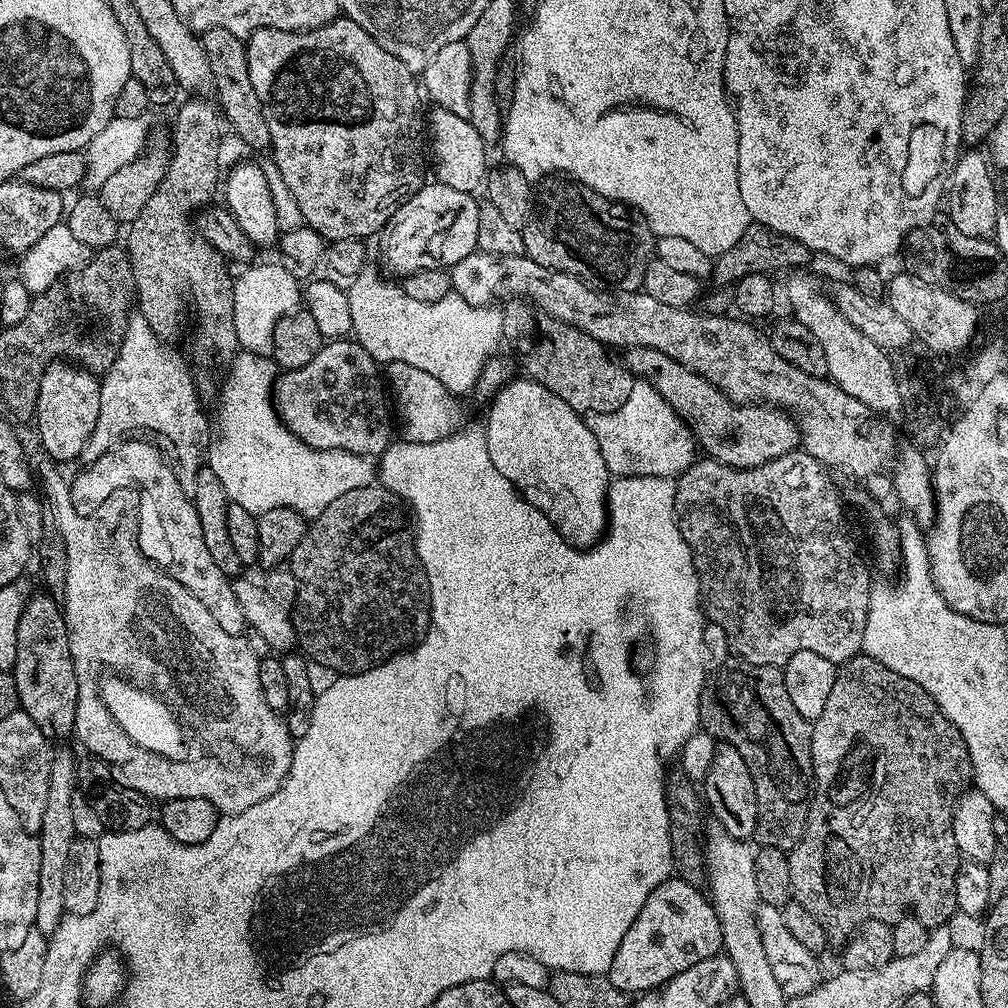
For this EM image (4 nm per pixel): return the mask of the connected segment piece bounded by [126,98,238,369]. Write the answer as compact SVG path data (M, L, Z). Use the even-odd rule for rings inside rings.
M188 98L188 101L181 106L176 112L176 121L172 124L172 144L170 143L170 155L168 158L168 169L166 170L166 178L162 178L162 182L158 186L158 190L154 190L154 198L150 198L150 202L146 202L146 206L142 206L142 214L138 214L138 218L130 221L132 228L128 232L128 244L126 243L126 251L129 256L130 266L133 267L133 282L135 284L134 300L138 305L140 303L139 315L145 324L150 326L150 330L159 336L161 341L168 342L171 336L176 336L180 332L180 323L184 320L184 299L189 296L192 299L192 308L196 311L196 329L192 332L192 356L196 359L195 367L200 368L216 368L227 365L232 357L238 351L236 342L236 331L234 330L234 279L233 273L228 273L229 265L224 259L224 255L218 250L214 250L214 246L210 246L210 242L206 242L206 238L202 238L194 227L192 215L199 213L200 209L207 208L213 203L212 195L217 194L218 185L222 180L222 172L220 174L220 128L222 129L222 118L215 107L212 108L206 101L200 100L204 98Z

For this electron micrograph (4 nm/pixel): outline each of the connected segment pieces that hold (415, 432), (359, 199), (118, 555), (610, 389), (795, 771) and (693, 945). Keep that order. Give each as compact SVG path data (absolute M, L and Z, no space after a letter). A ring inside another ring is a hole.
M390 362L386 366L386 388L394 405L394 416L398 421L398 432L410 444L429 444L445 440L455 431L458 406L454 394L434 374L418 370L418 366L406 366L406 362Z
M337 18L331 20L326 26L315 28L309 32L287 32L286 30L274 30L273 28L263 28L252 33L246 40L246 62L250 72L250 86L254 86L254 94L258 94L258 102L262 106L262 114L266 114L266 126L270 126L270 145L271 159L275 161L278 170L282 174L282 180L286 182L286 186L290 188L290 193L298 202L298 209L301 210L303 223L309 228L313 228L316 233L323 236L325 241L331 242L334 240L358 240L363 241L364 236L375 237L386 226L386 222L390 222L390 218L394 214L394 210L398 210L398 206L402 206L402 202L409 200L418 189L423 188L426 183L424 177L424 160L426 164L426 112L425 109L420 109L420 96L422 100L422 88L418 83L417 77L408 69L406 62L398 62L398 58L394 58L394 54L390 54L390 50L382 50L382 46L378 46L378 42L374 42L374 38L370 38L370 34L366 34L366 30L362 30L362 26L358 26L358 22L347 18Z
M20 426L17 427L16 433L18 434L18 442L22 442L22 446L26 450L26 458L30 462L33 473L38 477L39 483L40 480L44 483L42 496L50 509L51 523L55 524L58 534L62 534L62 542L66 542L66 586L62 597L62 607L64 609L64 621L68 627L68 637L70 638L70 654L74 658L74 674L78 678L75 739L78 738L85 744L87 750L90 751L87 753L90 753L111 768L117 782L122 782L122 786L126 786L130 790L138 790L138 794L148 797L149 801L152 802L163 802L174 798L206 798L206 802L213 804L217 812L235 814L242 810L250 810L250 806L254 806L254 802L262 802L262 798L270 798L270 794L274 794L274 790L278 790L278 786L282 786L282 782L290 770L294 738L288 733L285 717L279 712L270 710L266 698L262 698L262 682L258 679L258 666L260 665L261 657L256 656L254 650L250 650L250 646L244 636L226 634L226 630L222 630L222 626L218 626L218 622L214 622L213 616L210 615L210 610L206 610L206 606L202 606L202 602L198 602L198 598L194 598L194 594L190 594L190 590L186 590L186 586L182 586L182 582L178 582L172 576L169 576L163 568L157 568L152 561L140 553L138 544L138 534L140 533L140 493L136 489L111 489L101 499L93 516L78 514L78 510L74 510L69 481L66 476L64 480L63 474L56 469L59 468L57 461L52 460L45 454L35 427ZM108 680L118 680L118 682L126 684L128 688L136 690L138 694L146 694L146 696L154 698L158 704L162 704L166 708L166 712L170 714L172 722L176 724L178 732L180 732L182 746L184 746L184 756L172 758L168 754L156 752L154 748L148 748L148 746L140 744L122 726L120 720L118 720L118 724L114 724L114 720L106 712L108 708L102 704L100 698L96 698L94 688L92 688L92 682L108 682Z
M519 298L509 300L503 305L504 314L504 340L516 347L520 355L520 364L524 367L523 375L530 380L537 380L546 390L558 394L566 406L570 406L575 412L591 414L593 412L613 412L626 402L630 387L630 373L619 359L611 360L609 349L598 343L590 334L570 326L566 322L554 319L539 308L532 307L527 300Z
M737 659L735 661L736 664L732 663L728 662L723 666L717 667L713 671L716 673L713 676L711 673L705 679L704 689L702 690L702 702L700 703L700 722L703 731L715 737L717 741L734 746L734 750L738 750L738 754L742 754L742 758L746 758L746 766L750 766L750 778L754 778L754 794L758 798L755 843L766 848L791 850L804 837L804 831L808 825L808 810L812 803L812 793L814 791L814 777L812 775L812 726L806 718L802 718L802 714L798 714L798 710L794 707L794 702L790 702L790 694L786 694L786 682L784 681L783 671L777 665L758 666L742 659Z
M679 878L662 881L646 898L634 926L626 930L626 938L622 938L622 946L610 962L608 981L629 994L650 992L682 974L682 970L690 970L694 962L717 955L722 948L718 914L712 909L711 899L700 891L697 885Z

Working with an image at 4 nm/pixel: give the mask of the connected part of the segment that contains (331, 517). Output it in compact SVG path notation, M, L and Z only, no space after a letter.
M383 486L355 488L347 494L341 494L336 501L330 502L330 506L326 506L326 510L322 510L322 514L318 514L307 525L304 536L290 558L290 567L296 579L296 603L290 612L292 626L296 630L296 644L299 651L313 665L321 664L322 667L329 668L332 674L353 676L384 664L391 656L399 656L401 652L419 644L425 636L429 635L432 601L428 590L428 575L424 573L424 567L420 565L420 559L416 556L416 542L413 529L410 527L410 516L406 511L405 501L393 494L389 488Z

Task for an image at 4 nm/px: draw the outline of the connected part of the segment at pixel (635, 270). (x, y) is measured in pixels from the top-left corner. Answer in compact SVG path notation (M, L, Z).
M544 178L535 185L532 217L525 222L524 255L534 262L585 280L588 284L603 285L618 292L638 292L643 289L646 270L654 259L656 241L647 224L632 221L633 213L623 204L599 196L579 180L571 178Z

